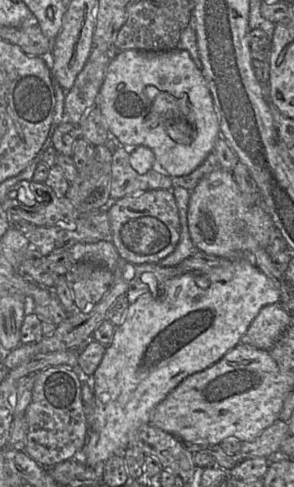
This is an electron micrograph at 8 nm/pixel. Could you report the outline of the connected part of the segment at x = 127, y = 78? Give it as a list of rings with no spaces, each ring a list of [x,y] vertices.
[[[124,50],[118,52],[109,62],[96,105],[105,118],[111,136],[116,137],[124,147],[148,147],[155,156],[151,170],[171,177],[190,174],[198,168],[220,135],[220,126],[214,102],[205,77],[186,50],[147,52]]]

